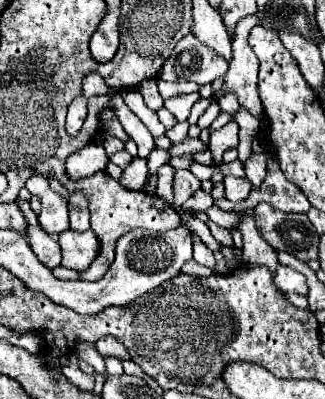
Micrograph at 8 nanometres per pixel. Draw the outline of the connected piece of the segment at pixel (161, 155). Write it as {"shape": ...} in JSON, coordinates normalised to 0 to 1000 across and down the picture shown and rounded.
{"shape":[[[474,371],[474,376],[455,386],[455,396],[449,396],[449,411],[455,411],[455,446],[449,446],[449,461],[443,461],[443,481],[462,481],[462,476],[455,476],[455,461],[462,461],[468,441],[474,441],[480,426],[486,426],[498,411],[511,411],[517,401],[523,401],[517,381],[511,381],[511,376],[492,376],[492,371]]]}

